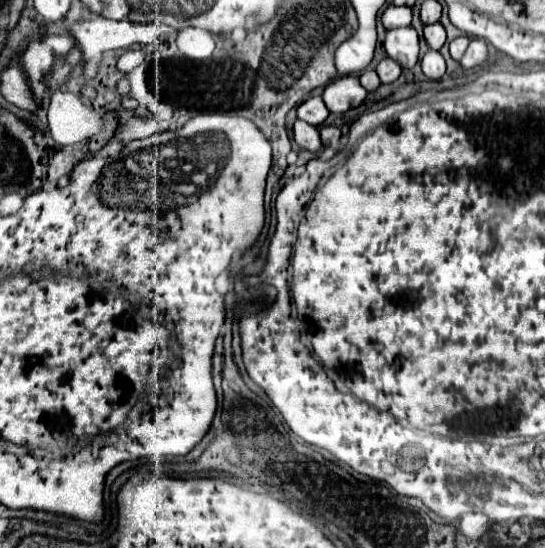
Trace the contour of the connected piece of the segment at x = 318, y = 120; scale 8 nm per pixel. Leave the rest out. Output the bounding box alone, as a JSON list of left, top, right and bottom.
[297,96,329,126]

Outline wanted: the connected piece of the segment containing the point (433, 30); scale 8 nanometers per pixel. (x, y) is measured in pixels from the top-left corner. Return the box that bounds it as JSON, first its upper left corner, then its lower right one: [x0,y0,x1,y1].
[423,22,445,50]

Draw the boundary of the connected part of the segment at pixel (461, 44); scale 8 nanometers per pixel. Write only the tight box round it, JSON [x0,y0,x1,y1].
[449,36,469,60]

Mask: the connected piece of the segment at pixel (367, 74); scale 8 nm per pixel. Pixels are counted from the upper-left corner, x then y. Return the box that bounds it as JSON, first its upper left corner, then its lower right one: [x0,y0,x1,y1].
[359,70,381,92]

